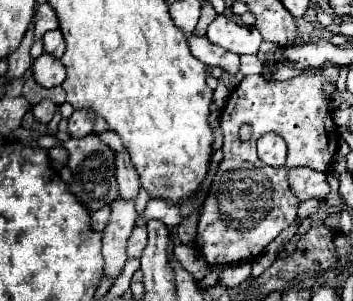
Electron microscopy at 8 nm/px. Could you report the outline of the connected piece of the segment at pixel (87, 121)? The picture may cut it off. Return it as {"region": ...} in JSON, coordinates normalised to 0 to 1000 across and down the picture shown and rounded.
{"region":[[[212,365],[195,392],[190,439],[207,458],[235,458],[235,452],[258,445],[263,439],[263,392],[269,392],[269,379],[252,365]]]}

